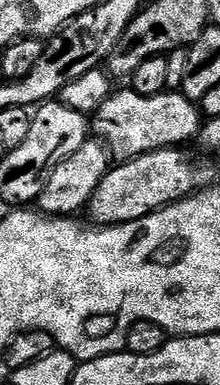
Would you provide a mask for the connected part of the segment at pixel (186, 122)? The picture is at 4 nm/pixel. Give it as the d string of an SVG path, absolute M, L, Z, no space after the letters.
M131 88L117 89L90 118L91 133L117 163L129 162L146 152L183 147L183 142L199 135L201 125L199 105L184 94L139 94Z

